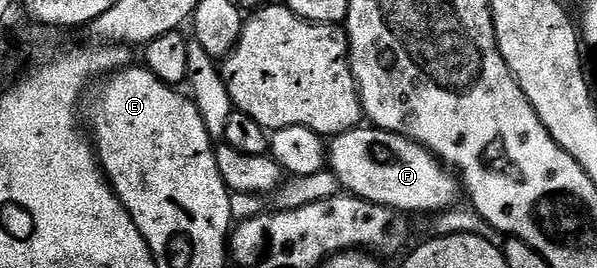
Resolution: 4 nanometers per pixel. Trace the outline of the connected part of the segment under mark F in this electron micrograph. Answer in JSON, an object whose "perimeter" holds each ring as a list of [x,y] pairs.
{"perimeter":[[[359,125],[345,131],[343,135],[333,136],[328,143],[328,167],[338,179],[339,188],[343,192],[358,199],[367,199],[370,203],[381,207],[390,207],[399,213],[444,212],[455,206],[454,198],[460,195],[459,180],[421,143],[413,143],[403,135],[391,131],[380,131],[373,125]]]}

